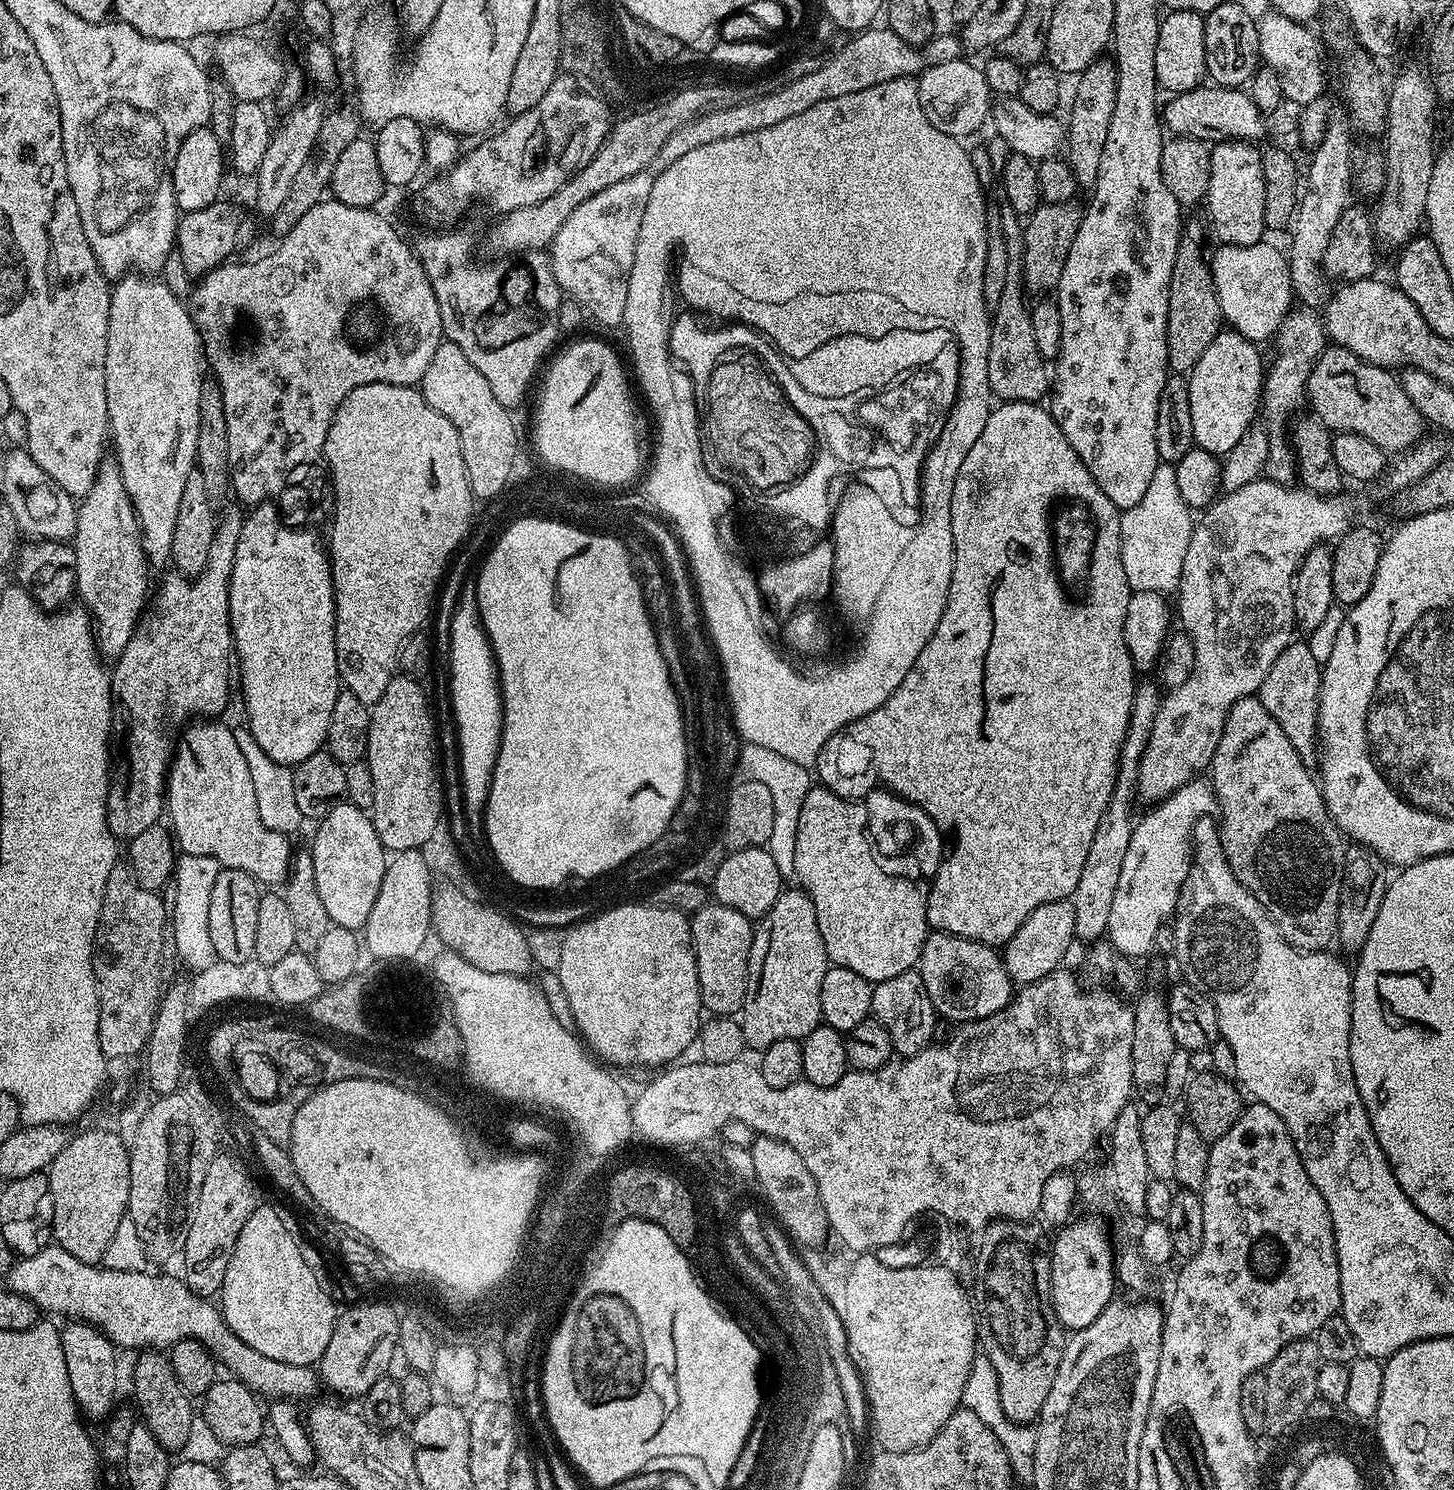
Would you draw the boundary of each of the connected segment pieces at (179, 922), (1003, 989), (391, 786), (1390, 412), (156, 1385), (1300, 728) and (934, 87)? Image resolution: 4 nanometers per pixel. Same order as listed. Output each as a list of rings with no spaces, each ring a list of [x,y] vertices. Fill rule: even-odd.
[[[186,855],[177,857],[174,873],[174,902],[170,904],[170,930],[174,932],[176,952],[191,971],[203,971],[215,961],[213,942],[210,939],[209,910],[210,895],[215,879],[220,873],[220,864],[208,855]]]
[[[929,931],[922,946],[918,971],[936,1008],[937,1017],[951,1020],[957,1025],[970,1024],[974,1020],[981,1020],[994,1015],[995,1012],[1001,1012],[1014,999],[1014,985],[1012,979],[1008,977],[1003,955],[993,945],[952,936],[949,932]]]
[[[397,674],[390,686],[386,686],[382,698],[370,708],[372,717],[366,757],[370,774],[374,774],[374,806],[370,815],[382,846],[392,854],[423,849],[424,843],[435,834],[440,815],[444,816],[446,812],[442,767],[438,759],[437,721],[429,693],[420,688],[423,687],[411,676]]]
[[[1328,346],[1321,352],[1306,385],[1306,400],[1316,411],[1315,419],[1333,433],[1361,435],[1388,454],[1411,449],[1425,435],[1426,422],[1406,398],[1399,379],[1389,369],[1368,364],[1345,348]]]
[[[144,1350],[137,1356],[140,1357],[132,1368],[132,1392],[136,1395],[136,1404],[140,1407],[141,1414],[144,1415],[143,1427],[148,1428],[154,1438],[158,1438],[158,1442],[169,1454],[179,1453],[190,1434],[194,1417],[193,1401],[178,1382],[172,1361],[163,1351]]]
[[[1293,642],[1278,654],[1274,666],[1270,666],[1270,674],[1262,682],[1258,693],[1262,706],[1270,710],[1270,714],[1282,726],[1286,738],[1298,750],[1298,754],[1305,760],[1311,761],[1318,752],[1318,725],[1316,715],[1320,709],[1320,674],[1321,661],[1304,644]]]
[[[967,58],[930,66],[920,73],[916,85],[918,102],[922,102],[926,118],[930,118],[930,122],[942,130],[942,134],[965,138],[964,136],[974,135],[983,124],[989,123],[994,93],[990,90],[983,71],[977,65],[975,68]]]

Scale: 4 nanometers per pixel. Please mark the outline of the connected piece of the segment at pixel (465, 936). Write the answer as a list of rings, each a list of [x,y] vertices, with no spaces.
[[[449,893],[437,904],[436,914],[439,916],[440,930],[447,947],[460,956],[470,966],[478,966],[478,970],[486,970],[490,974],[510,974],[511,976],[529,975],[532,968],[532,948],[524,937],[524,932],[511,920],[511,915],[472,907],[463,897]]]

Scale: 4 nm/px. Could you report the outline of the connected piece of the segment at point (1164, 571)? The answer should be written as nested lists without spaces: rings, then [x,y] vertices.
[[[1160,463],[1150,478],[1146,494],[1138,506],[1123,509],[1120,518],[1120,549],[1122,570],[1126,570],[1126,582],[1133,589],[1175,593],[1180,587],[1182,562],[1186,562],[1186,549],[1194,527],[1194,512],[1178,491],[1176,465]]]

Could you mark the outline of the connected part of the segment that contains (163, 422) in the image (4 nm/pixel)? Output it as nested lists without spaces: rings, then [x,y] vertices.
[[[129,274],[121,276],[115,281],[111,289],[112,301],[110,302],[110,322],[106,334],[106,410],[108,411],[108,426],[110,429],[110,440],[116,443],[114,458],[120,465],[122,480],[126,482],[126,490],[130,494],[130,502],[136,511],[136,517],[140,523],[140,536],[142,546],[145,550],[145,558],[153,569],[167,565],[172,558],[172,547],[174,546],[174,526],[178,522],[178,510],[182,506],[182,490],[186,490],[186,478],[197,467],[196,451],[198,450],[199,430],[199,400],[203,396],[206,387],[204,381],[205,369],[202,367],[202,341],[200,331],[192,320],[192,313],[178,297],[172,293],[168,284],[163,284],[160,278],[153,278],[148,274]]]

